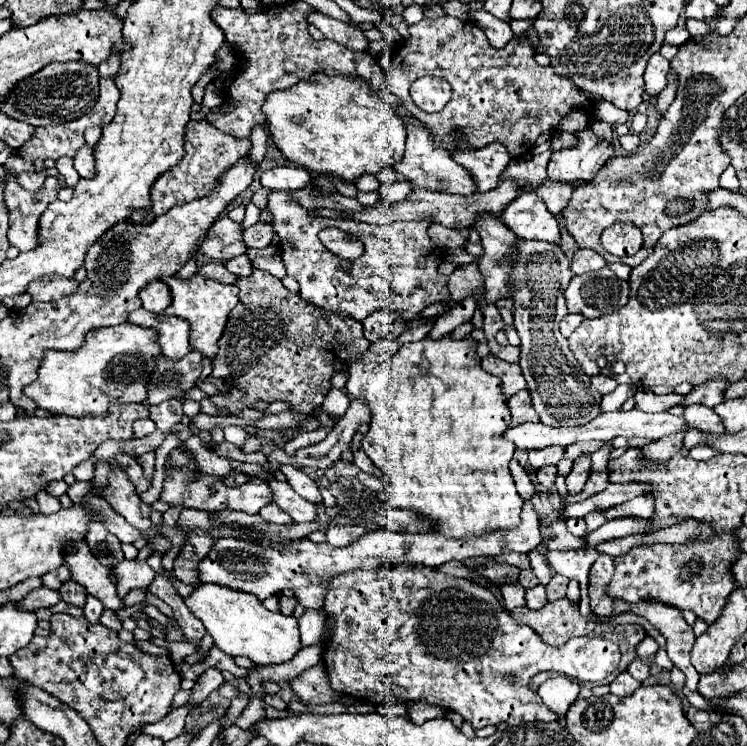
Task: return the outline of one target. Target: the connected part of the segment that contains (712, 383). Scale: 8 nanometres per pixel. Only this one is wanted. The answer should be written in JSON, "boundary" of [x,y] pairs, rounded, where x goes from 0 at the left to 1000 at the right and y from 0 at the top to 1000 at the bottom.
{"boundary":[[[946,509],[941,515],[936,515],[933,520],[928,520],[917,536],[914,536],[914,544],[922,544],[922,542],[944,542],[949,547],[960,544],[965,536],[968,536],[968,525],[976,515],[968,515],[968,509]]]}

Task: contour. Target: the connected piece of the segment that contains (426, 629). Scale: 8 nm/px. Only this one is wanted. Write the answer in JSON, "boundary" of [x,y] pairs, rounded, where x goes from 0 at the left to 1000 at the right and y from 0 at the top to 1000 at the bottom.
{"boundary":[[[531,756],[529,761],[446,772],[435,794],[432,820],[446,839],[440,858],[432,863],[432,890],[448,928],[499,946],[572,938],[617,957],[633,971],[633,979],[671,968],[684,973],[740,968],[746,957],[727,944],[722,930],[708,925],[708,912],[719,901],[743,898],[775,914],[807,914],[826,898],[831,882],[829,869],[810,855],[778,853],[764,855],[748,869],[735,866],[714,842],[689,834],[649,786],[622,775],[606,775],[585,761],[566,761],[566,756]]]}

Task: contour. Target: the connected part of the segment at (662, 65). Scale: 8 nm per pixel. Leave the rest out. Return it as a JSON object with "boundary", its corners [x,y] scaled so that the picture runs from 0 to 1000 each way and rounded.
{"boundary":[[[874,72],[863,91],[863,121],[869,129],[880,129],[890,121],[893,97],[896,97],[896,80],[890,80],[885,72]]]}

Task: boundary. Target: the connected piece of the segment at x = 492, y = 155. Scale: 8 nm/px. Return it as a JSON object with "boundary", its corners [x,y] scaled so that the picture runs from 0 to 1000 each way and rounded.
{"boundary":[[[657,190],[647,198],[620,198],[609,193],[604,198],[604,212],[636,236],[639,257],[660,255],[668,247],[668,233],[684,214],[679,198],[668,190]]]}

